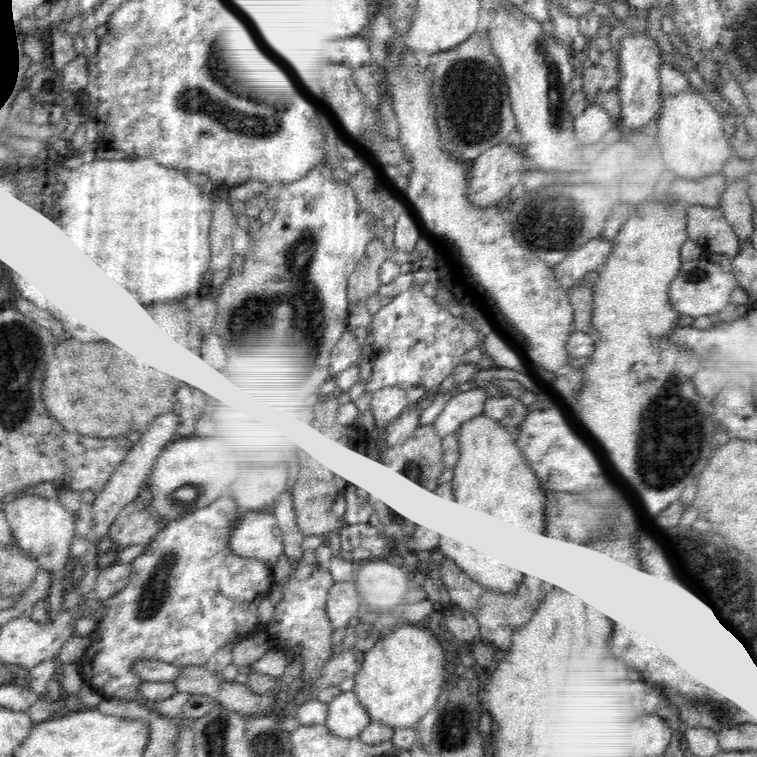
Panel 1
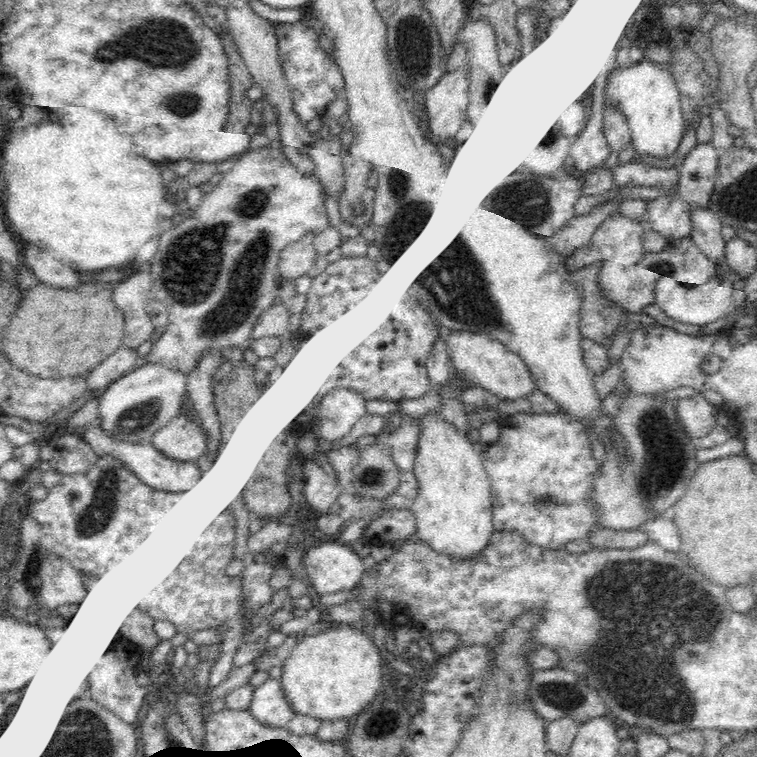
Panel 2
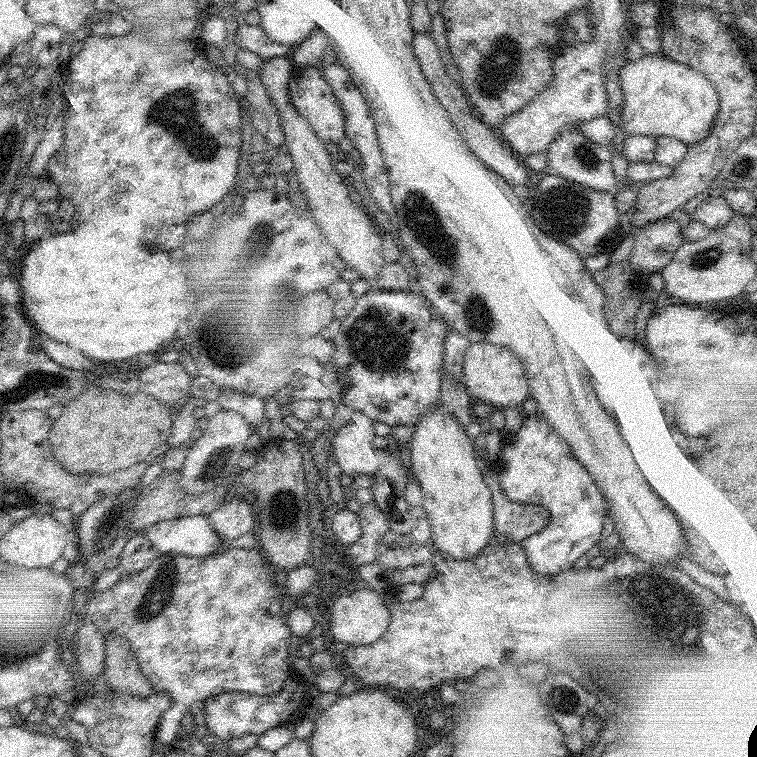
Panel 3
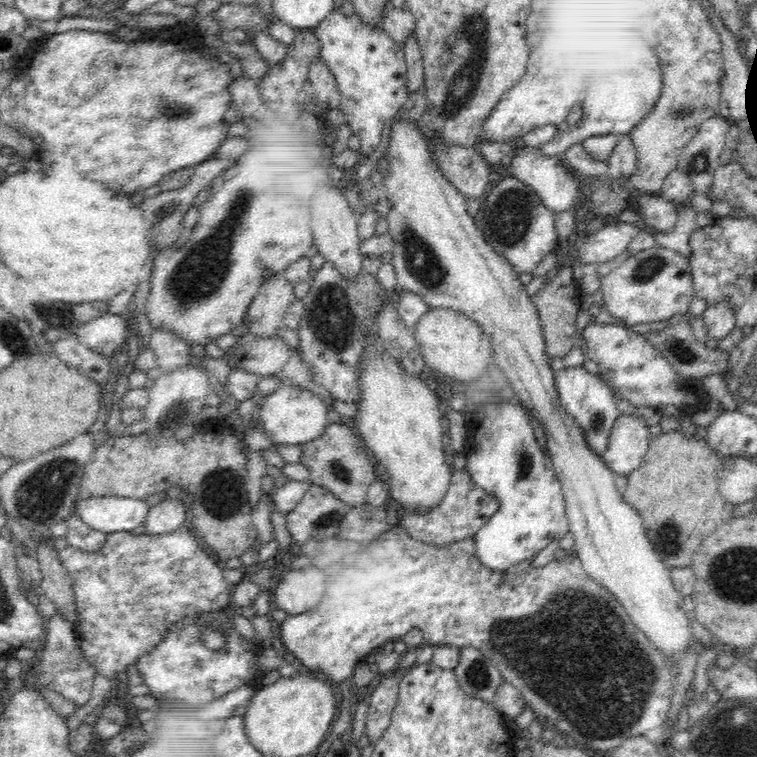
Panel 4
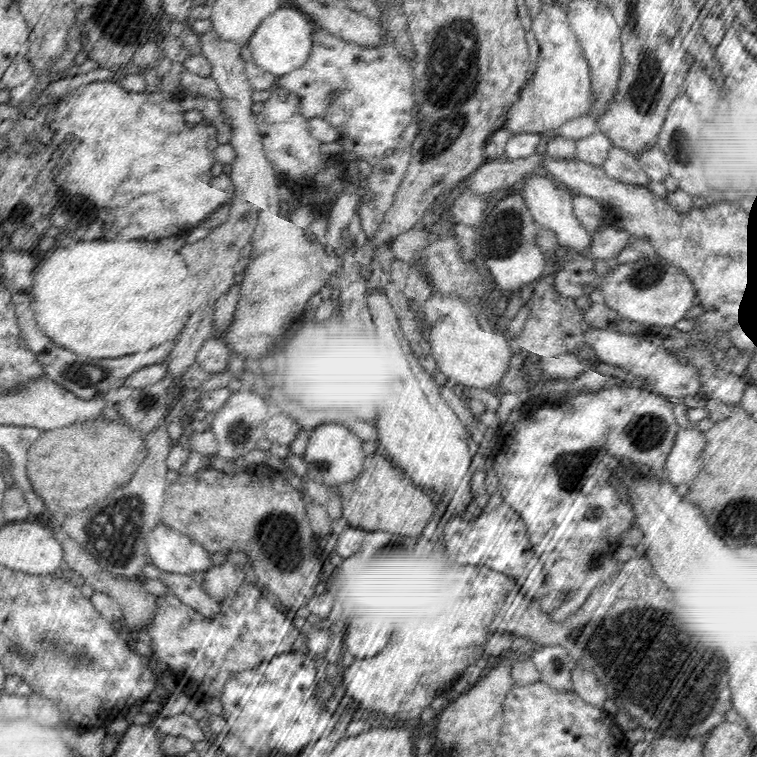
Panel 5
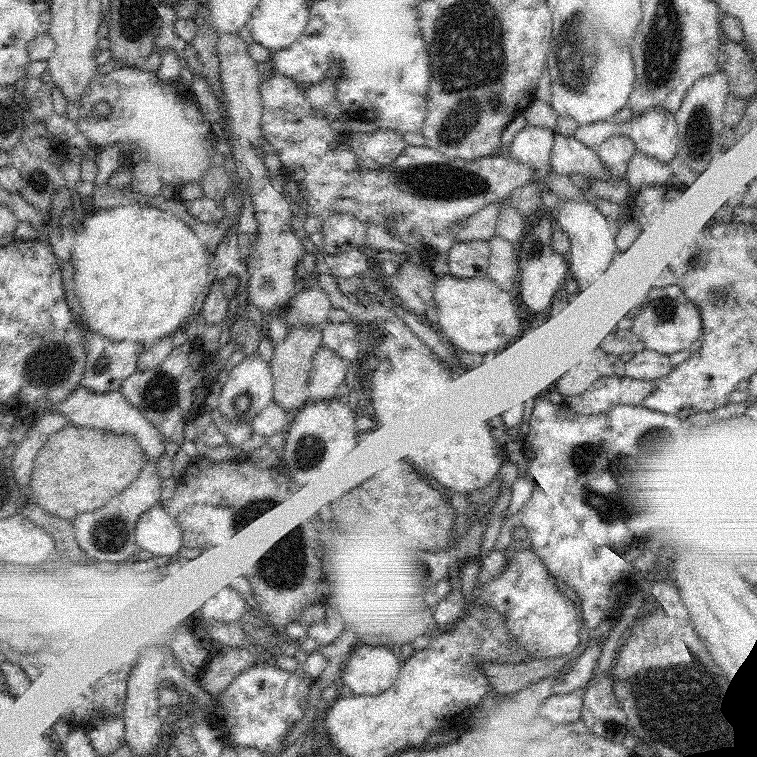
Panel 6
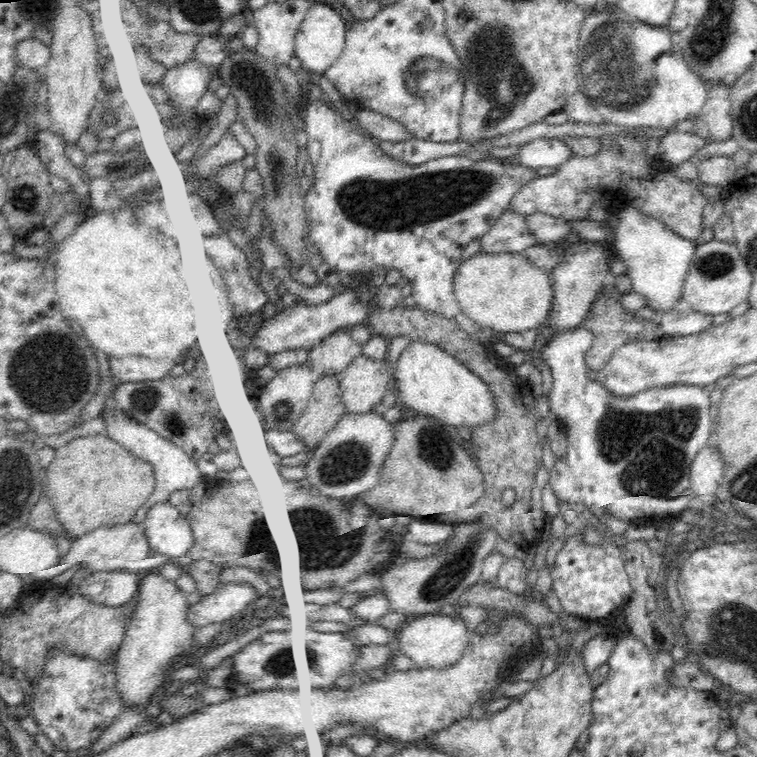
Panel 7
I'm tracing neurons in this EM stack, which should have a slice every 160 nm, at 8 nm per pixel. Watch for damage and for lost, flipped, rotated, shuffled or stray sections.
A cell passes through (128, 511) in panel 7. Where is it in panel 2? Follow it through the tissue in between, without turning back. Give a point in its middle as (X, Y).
(57, 334)

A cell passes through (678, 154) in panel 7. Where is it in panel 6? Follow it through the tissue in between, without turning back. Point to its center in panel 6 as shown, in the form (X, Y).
(616, 153)

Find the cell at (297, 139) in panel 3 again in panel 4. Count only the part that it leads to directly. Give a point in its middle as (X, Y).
(335, 229)

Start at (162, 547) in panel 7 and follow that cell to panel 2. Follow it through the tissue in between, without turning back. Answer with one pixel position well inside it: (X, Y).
(161, 474)

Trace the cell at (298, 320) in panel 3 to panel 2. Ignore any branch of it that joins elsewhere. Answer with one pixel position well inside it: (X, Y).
(298, 259)

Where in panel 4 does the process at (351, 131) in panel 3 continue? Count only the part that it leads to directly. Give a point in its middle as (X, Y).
(372, 71)

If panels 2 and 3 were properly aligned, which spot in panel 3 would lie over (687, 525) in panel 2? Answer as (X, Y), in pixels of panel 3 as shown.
(680, 522)

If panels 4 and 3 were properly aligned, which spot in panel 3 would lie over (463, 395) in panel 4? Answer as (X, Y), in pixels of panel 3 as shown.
(496, 415)

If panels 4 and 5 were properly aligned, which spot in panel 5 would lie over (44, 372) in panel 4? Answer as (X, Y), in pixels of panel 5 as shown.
(93, 417)

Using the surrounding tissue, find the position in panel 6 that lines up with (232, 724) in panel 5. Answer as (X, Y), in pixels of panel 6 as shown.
(233, 734)

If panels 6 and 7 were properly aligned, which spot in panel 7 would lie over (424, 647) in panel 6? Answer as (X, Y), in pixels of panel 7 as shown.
(494, 603)

